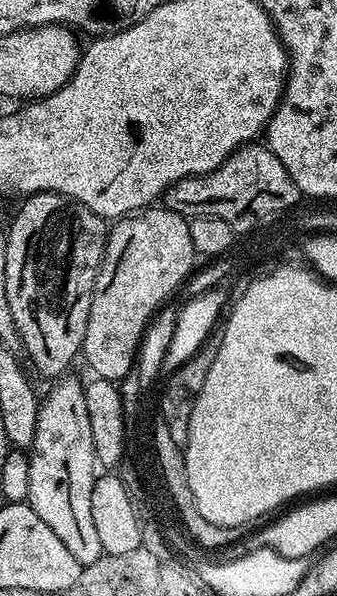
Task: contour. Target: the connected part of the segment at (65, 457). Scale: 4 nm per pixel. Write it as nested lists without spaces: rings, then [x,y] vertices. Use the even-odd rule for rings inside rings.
[[[70,375],[54,380],[49,394],[40,398],[35,419],[35,439],[27,450],[29,459],[29,500],[27,504],[33,508],[35,515],[63,539],[67,551],[75,555],[82,567],[95,563],[103,554],[99,543],[99,534],[95,531],[95,523],[91,523],[91,491],[99,476],[99,466],[95,455],[95,442],[91,439],[91,418],[87,416],[87,399],[85,385],[77,382]]]

